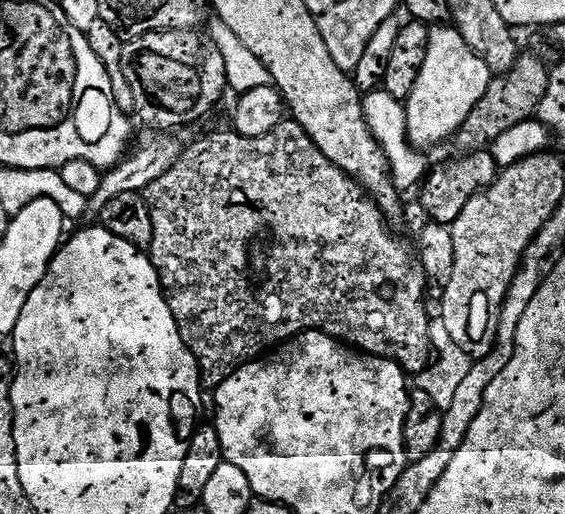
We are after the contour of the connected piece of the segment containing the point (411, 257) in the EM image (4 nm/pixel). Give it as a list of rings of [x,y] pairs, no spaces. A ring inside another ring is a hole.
[[[285,120],[273,128],[273,132],[256,138],[228,132],[211,134],[192,146],[190,143],[184,149],[181,160],[177,160],[177,164],[173,164],[173,168],[169,168],[161,180],[153,180],[153,184],[149,184],[145,197],[153,216],[153,240],[149,247],[149,257],[159,274],[159,282],[163,286],[163,295],[167,298],[169,308],[179,321],[179,332],[199,361],[200,371],[205,375],[208,387],[221,385],[224,378],[244,362],[266,355],[272,348],[290,342],[306,330],[319,330],[330,338],[337,338],[352,348],[358,348],[372,358],[393,360],[411,376],[422,374],[423,369],[431,363],[433,319],[427,315],[427,306],[423,303],[423,289],[428,289],[429,283],[416,251],[412,247],[410,250],[401,239],[394,238],[387,231],[389,223],[379,211],[374,198],[355,179],[337,168],[337,164],[329,161],[325,152],[313,144],[313,140],[295,121]]]

